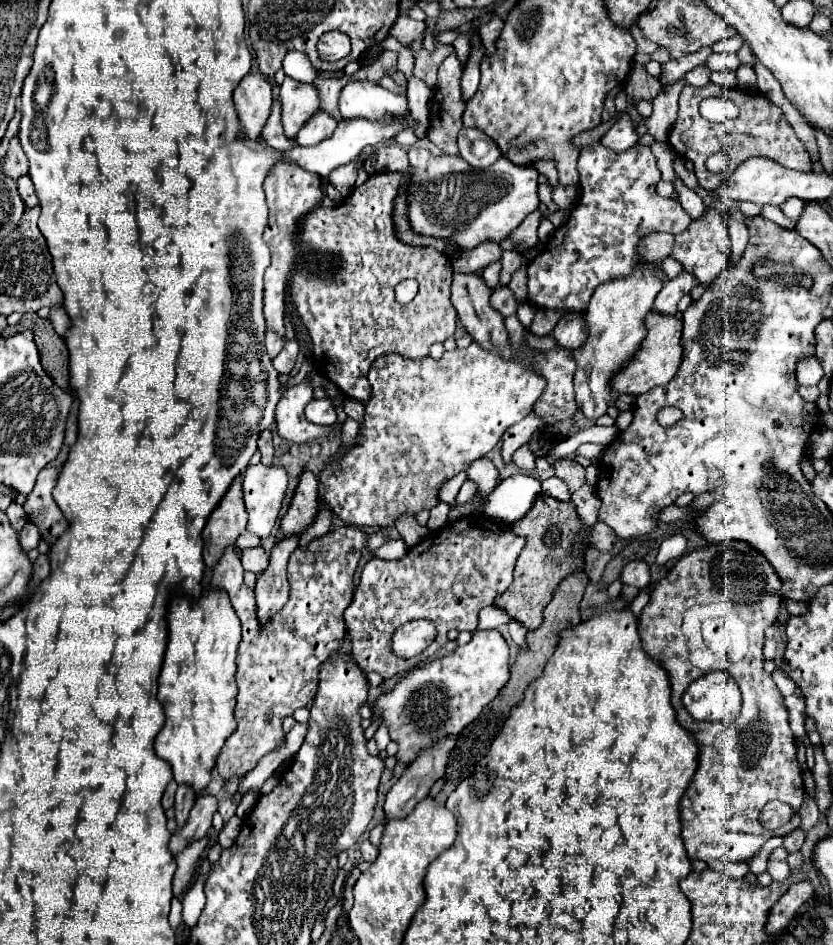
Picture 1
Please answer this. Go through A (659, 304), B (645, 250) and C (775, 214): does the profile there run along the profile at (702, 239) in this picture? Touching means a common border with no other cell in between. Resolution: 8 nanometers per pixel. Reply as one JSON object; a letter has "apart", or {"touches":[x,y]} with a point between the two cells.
{"A":{"touches":[692,275]},"B":{"touches":[672,245]},"C":"apart"}

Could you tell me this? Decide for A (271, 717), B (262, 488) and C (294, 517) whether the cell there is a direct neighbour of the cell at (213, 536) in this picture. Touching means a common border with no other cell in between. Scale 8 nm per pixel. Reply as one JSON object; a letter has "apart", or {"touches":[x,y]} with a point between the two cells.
{"A":{"touches":[221,556]},"B":{"touches":[243,502]},"C":"apart"}

